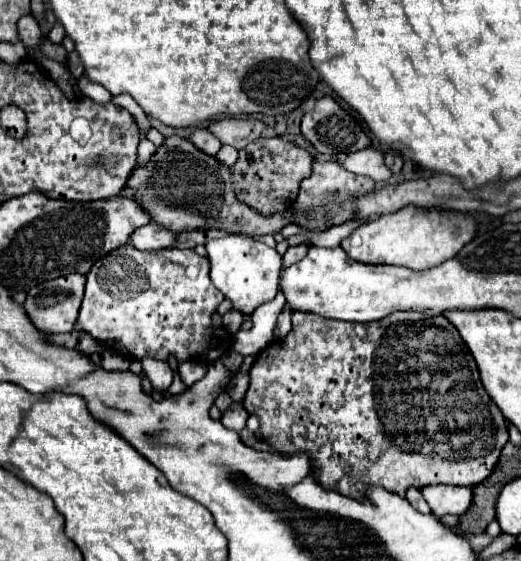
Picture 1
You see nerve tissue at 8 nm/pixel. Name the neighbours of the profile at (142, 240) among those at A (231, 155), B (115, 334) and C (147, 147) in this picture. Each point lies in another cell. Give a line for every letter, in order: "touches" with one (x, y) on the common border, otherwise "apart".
A: apart
B: touches (150, 250)
C: apart

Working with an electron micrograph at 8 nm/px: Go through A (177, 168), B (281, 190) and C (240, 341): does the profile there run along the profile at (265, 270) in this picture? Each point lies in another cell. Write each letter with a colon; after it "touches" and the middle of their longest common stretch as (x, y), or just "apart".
A: touches (242, 234)
B: apart
C: touches (265, 303)

